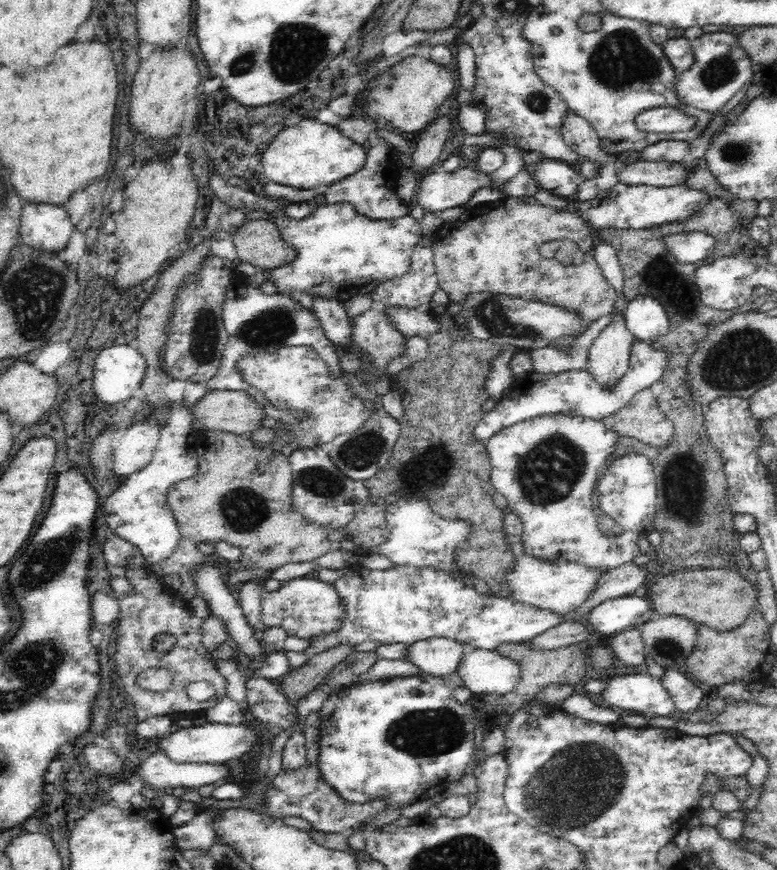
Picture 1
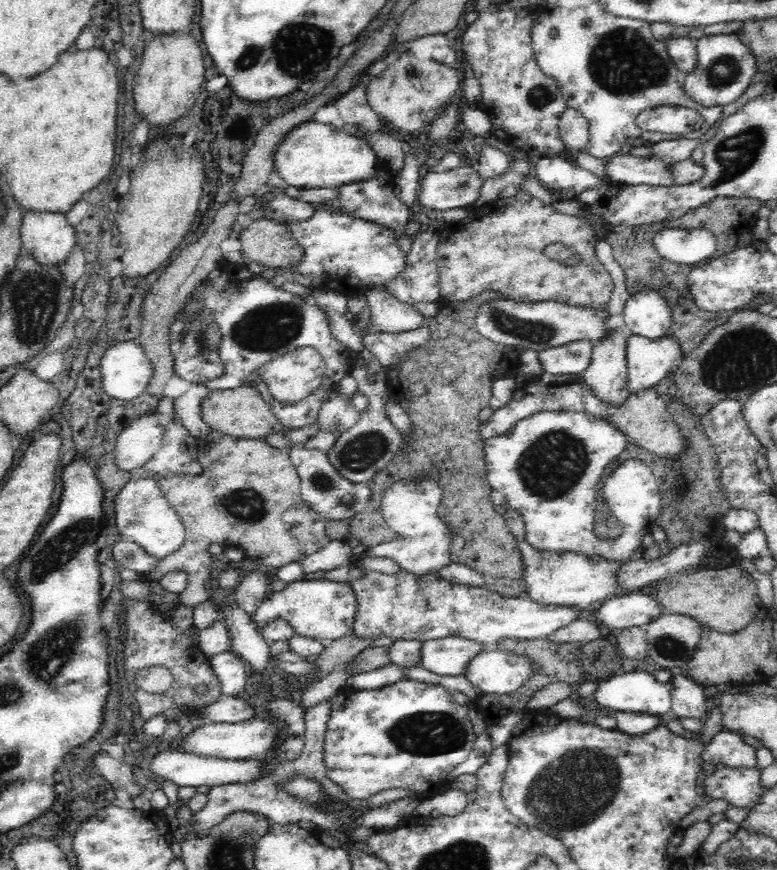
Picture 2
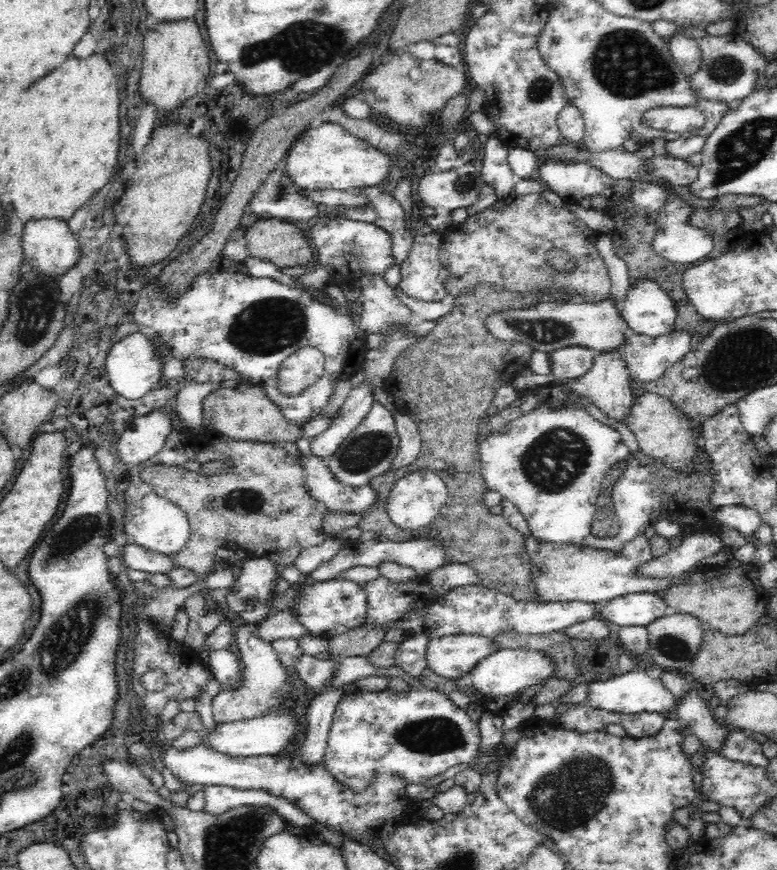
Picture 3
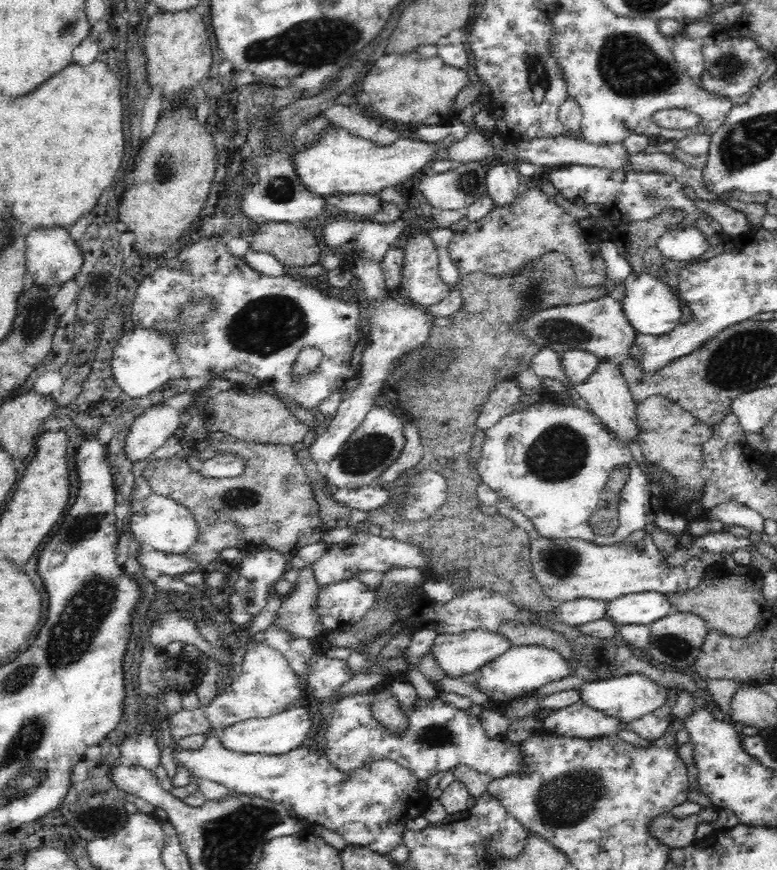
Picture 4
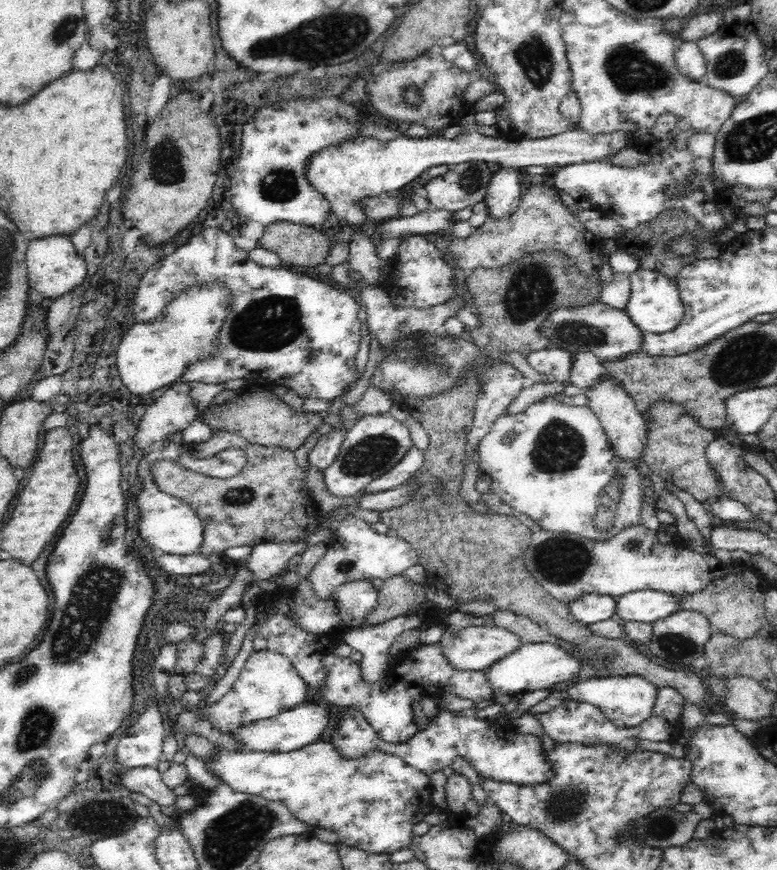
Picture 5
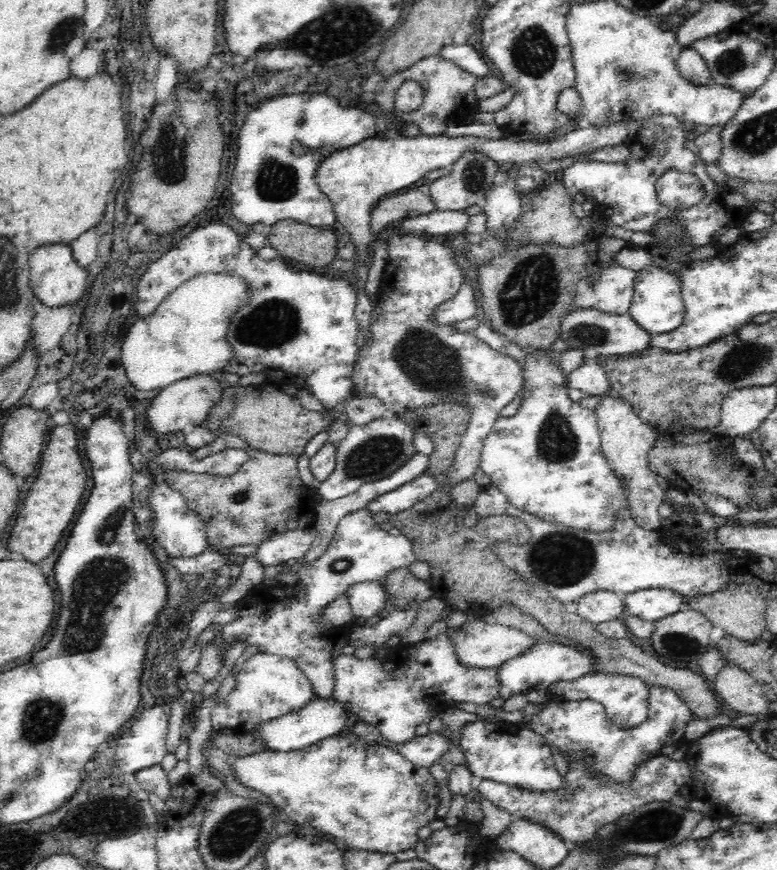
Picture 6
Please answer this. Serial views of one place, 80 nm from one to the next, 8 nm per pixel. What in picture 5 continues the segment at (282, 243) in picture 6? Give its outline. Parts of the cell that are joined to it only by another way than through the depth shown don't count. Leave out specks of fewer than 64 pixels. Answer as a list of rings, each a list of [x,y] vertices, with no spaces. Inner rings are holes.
[[[288,221],[264,227],[258,241],[262,248],[276,253],[282,262],[306,268],[325,264],[333,248],[330,236],[320,228]]]

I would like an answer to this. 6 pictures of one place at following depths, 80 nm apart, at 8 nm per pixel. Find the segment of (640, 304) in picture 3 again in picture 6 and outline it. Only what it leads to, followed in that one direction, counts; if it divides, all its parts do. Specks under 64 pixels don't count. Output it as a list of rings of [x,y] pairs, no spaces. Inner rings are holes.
[[[654,265],[644,266],[639,271],[628,314],[641,328],[654,336],[670,333],[679,328],[687,316],[680,271],[674,272]]]

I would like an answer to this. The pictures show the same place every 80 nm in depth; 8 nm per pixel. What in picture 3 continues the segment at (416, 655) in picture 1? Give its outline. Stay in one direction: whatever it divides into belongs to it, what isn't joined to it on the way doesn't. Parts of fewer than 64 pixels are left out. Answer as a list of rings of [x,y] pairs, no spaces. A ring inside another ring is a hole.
[[[455,634],[434,637],[428,642],[427,667],[436,675],[448,679],[458,679],[472,672],[476,668],[476,664],[480,664],[480,660],[486,660],[488,656],[496,654],[500,649],[502,649],[502,645],[494,637],[480,634]]]

